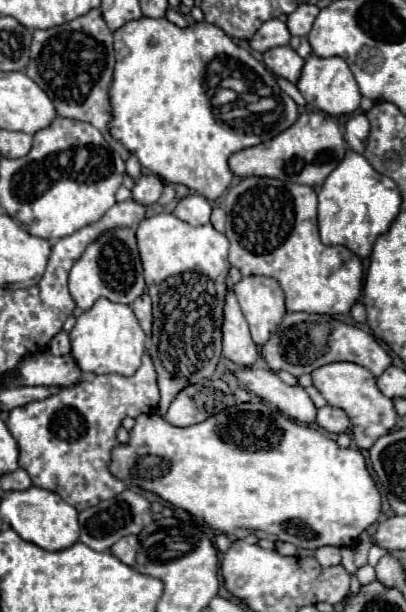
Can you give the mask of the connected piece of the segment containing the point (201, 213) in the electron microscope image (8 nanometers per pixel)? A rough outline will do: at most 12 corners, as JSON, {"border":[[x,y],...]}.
{"border":[[199,194],[179,200],[173,214],[193,226],[207,224],[211,202]]}

